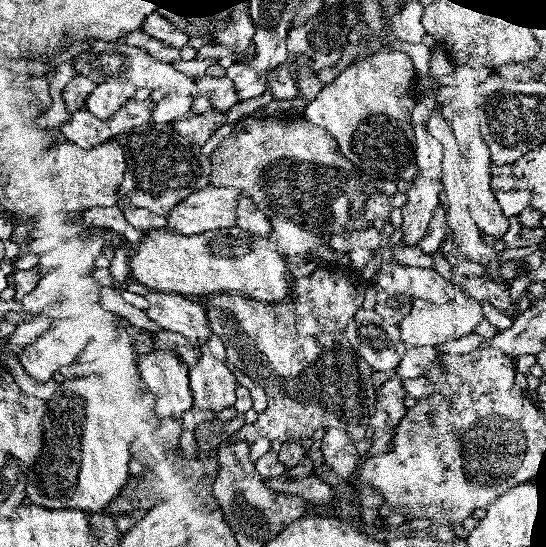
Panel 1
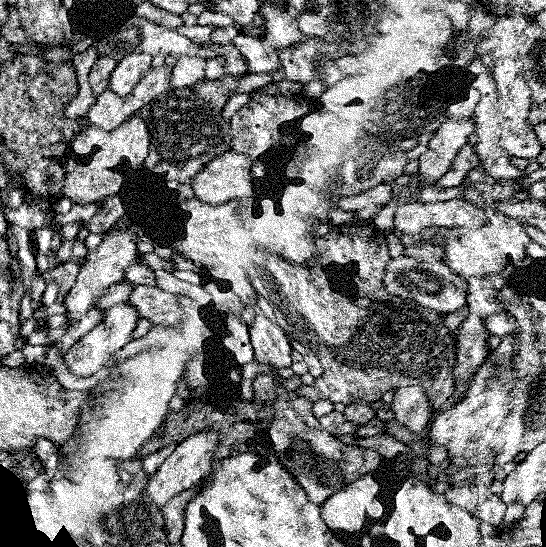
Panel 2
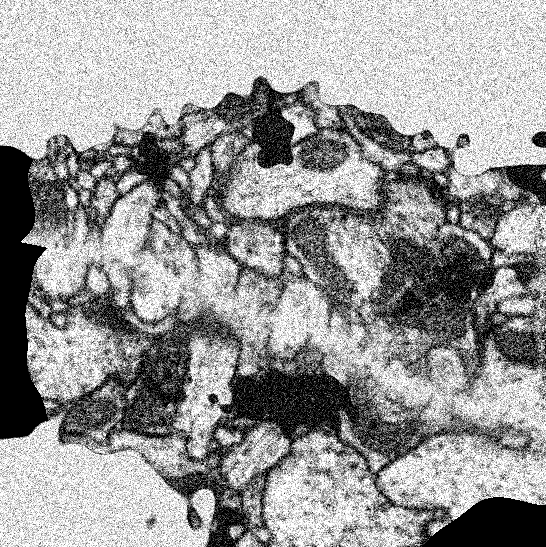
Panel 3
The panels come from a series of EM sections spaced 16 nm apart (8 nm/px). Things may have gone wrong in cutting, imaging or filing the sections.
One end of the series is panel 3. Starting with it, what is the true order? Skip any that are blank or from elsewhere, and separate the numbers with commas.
3, 2, 1

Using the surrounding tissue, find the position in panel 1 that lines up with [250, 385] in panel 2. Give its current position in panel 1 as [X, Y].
[192, 435]

